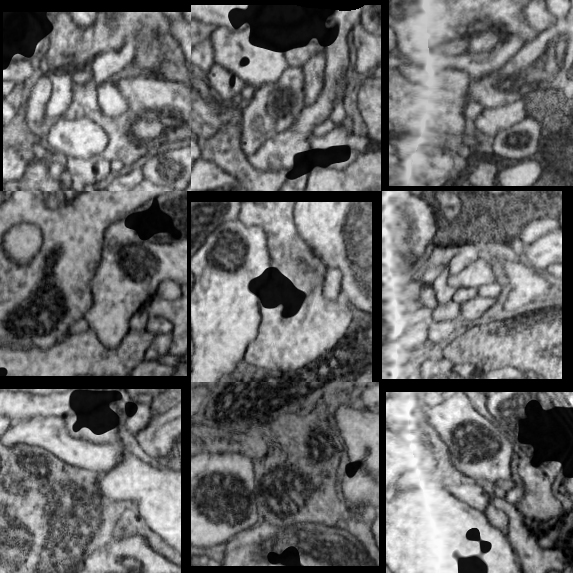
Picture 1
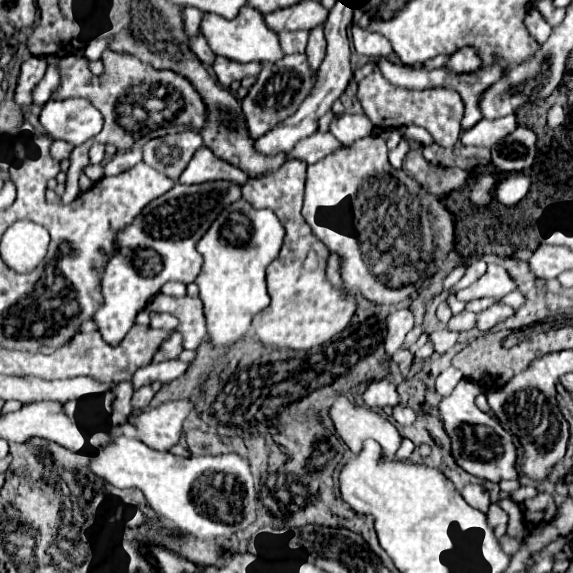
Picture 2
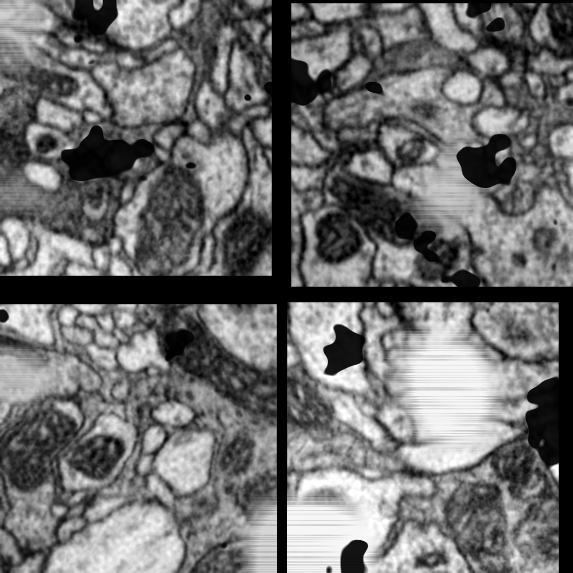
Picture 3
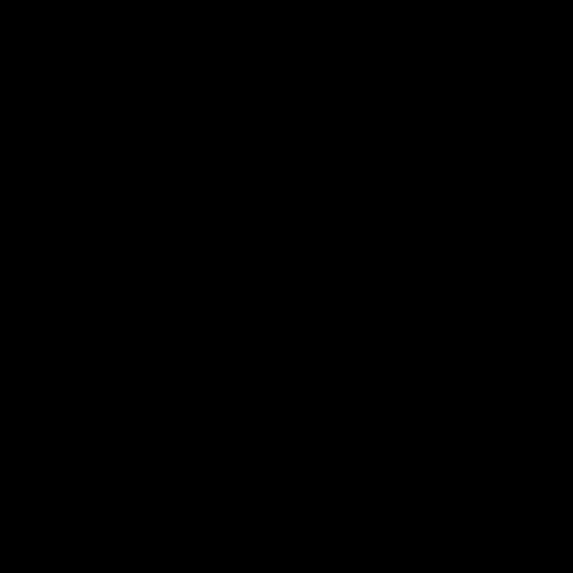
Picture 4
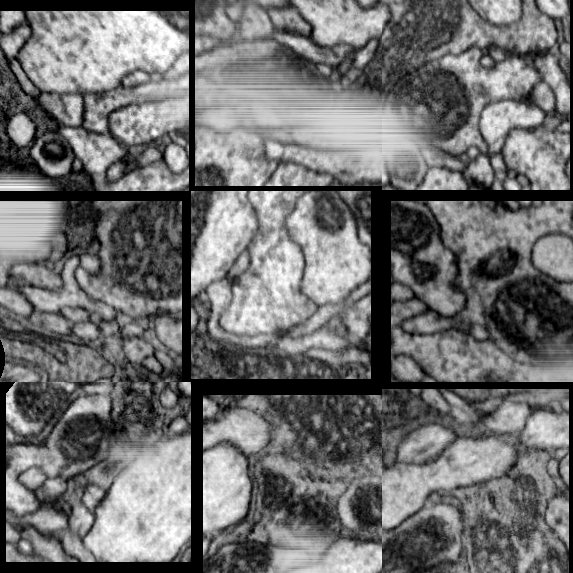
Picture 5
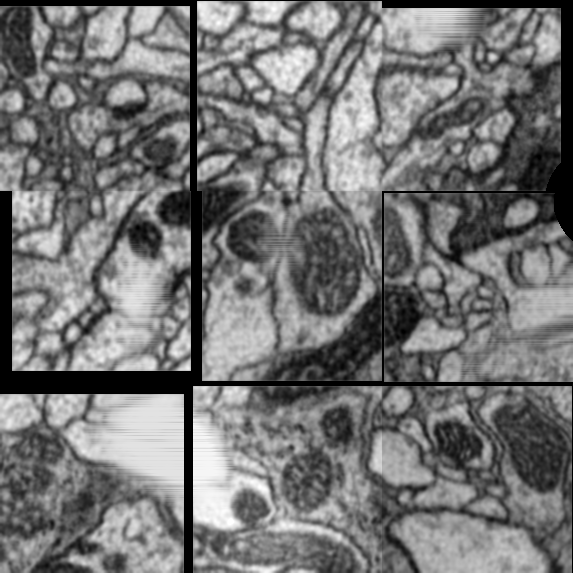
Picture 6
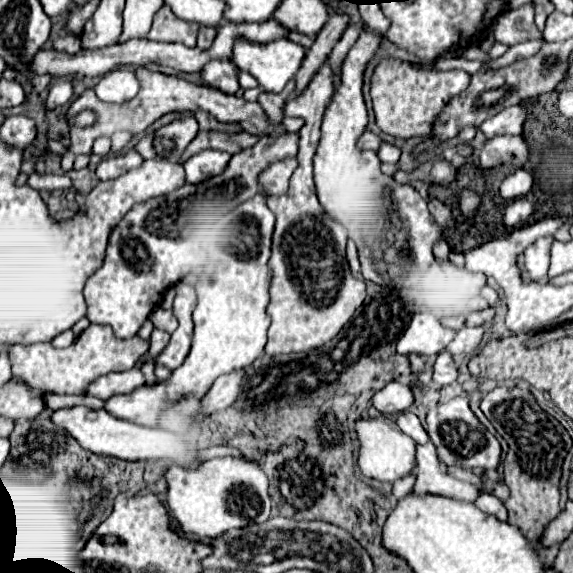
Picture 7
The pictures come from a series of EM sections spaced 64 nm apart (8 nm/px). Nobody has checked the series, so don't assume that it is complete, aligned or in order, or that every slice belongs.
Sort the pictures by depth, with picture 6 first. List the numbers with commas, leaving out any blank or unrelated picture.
6, 7, 3, 1, 2, 5

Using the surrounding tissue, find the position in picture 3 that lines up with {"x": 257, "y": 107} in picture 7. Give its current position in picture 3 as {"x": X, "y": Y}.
{"x": 319, "y": 109}

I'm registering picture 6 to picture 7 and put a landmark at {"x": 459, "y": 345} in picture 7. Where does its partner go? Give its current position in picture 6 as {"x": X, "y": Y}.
{"x": 461, "y": 346}

